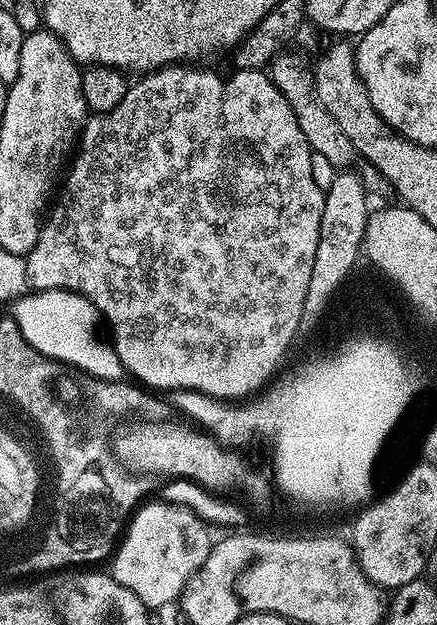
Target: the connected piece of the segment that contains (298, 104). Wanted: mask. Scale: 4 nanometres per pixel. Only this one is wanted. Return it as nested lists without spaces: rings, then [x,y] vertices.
[[[280,53],[273,58],[273,62],[269,64],[267,68],[267,74],[269,80],[274,83],[275,86],[279,89],[279,93],[283,93],[283,97],[287,97],[287,105],[291,105],[291,113],[295,113],[295,121],[299,121],[299,129],[303,129],[303,137],[307,137],[307,145],[309,146],[310,151],[313,153],[323,153],[323,157],[327,157],[327,161],[331,161],[331,165],[334,169],[349,169],[354,165],[353,162],[358,162],[359,156],[357,150],[351,145],[351,141],[347,141],[347,136],[339,129],[339,124],[335,121],[335,117],[331,117],[331,113],[327,113],[327,109],[323,109],[323,105],[317,99],[317,93],[313,90],[313,72],[307,66],[305,68],[304,63],[301,61],[300,57],[297,55],[287,55],[288,53]]]

